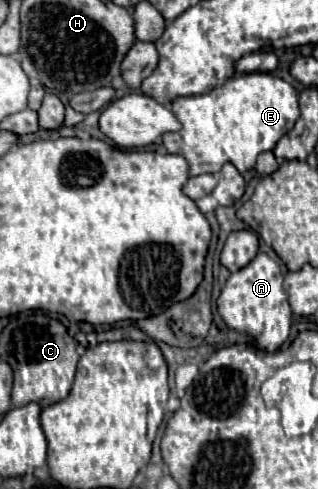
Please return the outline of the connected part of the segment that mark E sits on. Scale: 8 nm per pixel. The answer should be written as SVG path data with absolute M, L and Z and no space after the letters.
M263 72L233 76L223 86L219 86L203 96L177 98L171 106L171 110L175 112L175 116L183 124L183 128L173 134L163 134L163 146L167 148L169 154L179 154L187 160L191 176L199 176L199 174L207 174L207 172L215 174L221 170L221 166L225 162L231 162L241 174L255 168L257 156L261 152L273 150L275 144L279 142L279 138L283 134L287 134L299 118L299 102L297 102L295 88L289 82L281 80L279 76L263 74Z

